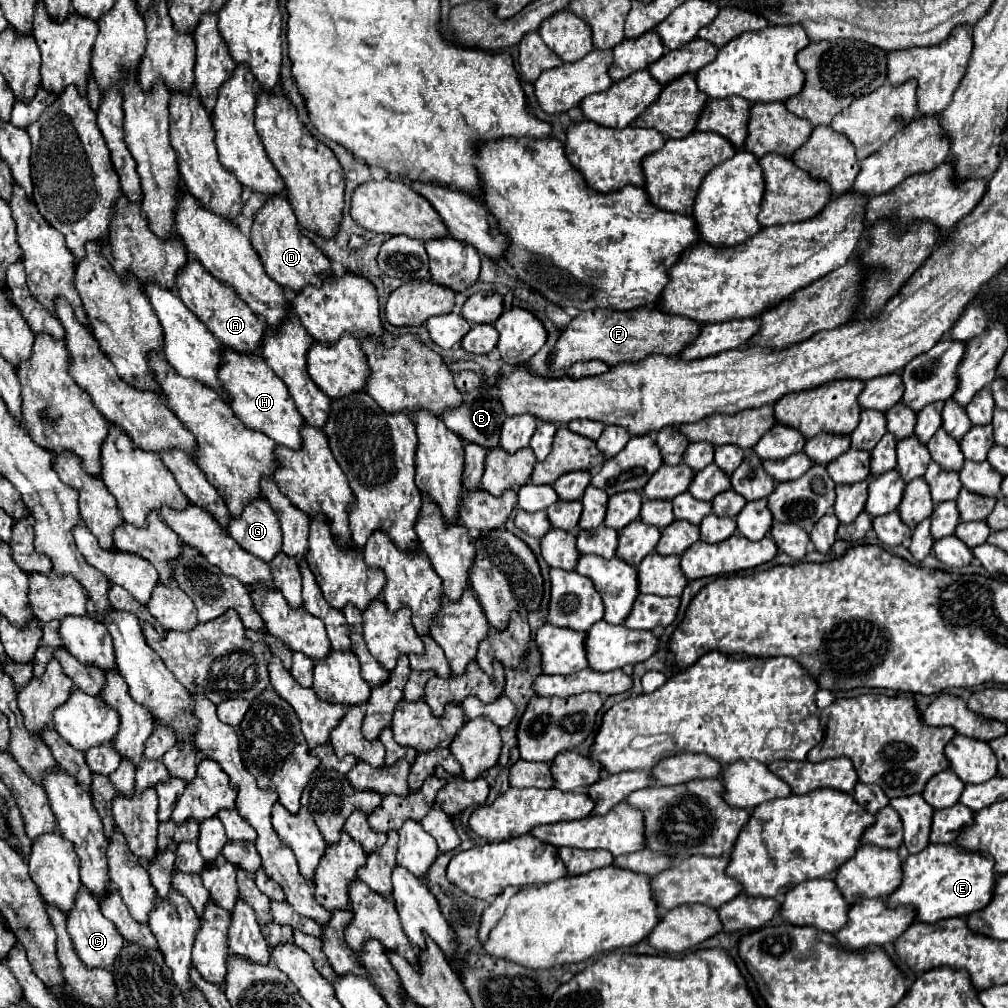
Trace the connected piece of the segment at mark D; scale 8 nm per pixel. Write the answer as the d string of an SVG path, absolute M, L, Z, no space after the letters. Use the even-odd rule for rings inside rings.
M274 194L268 196L264 206L258 210L258 214L254 216L252 222L252 236L250 242L254 246L254 250L258 252L266 274L278 282L280 286L286 286L292 292L302 290L306 284L322 284L322 278L318 278L318 274L328 276L332 274L330 262L328 258L322 254L322 250L318 250L302 232L298 226L298 220L286 200L284 194Z

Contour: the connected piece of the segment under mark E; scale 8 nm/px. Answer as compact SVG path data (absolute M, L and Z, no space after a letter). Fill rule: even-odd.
M928 844L918 854L908 854L902 862L902 884L886 898L890 908L910 906L916 912L916 920L938 922L942 918L966 916L974 910L982 910L994 892L994 860L978 852L966 852L954 844Z

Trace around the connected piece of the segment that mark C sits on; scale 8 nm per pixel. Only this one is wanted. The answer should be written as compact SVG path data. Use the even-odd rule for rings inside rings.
M82 886L82 890L78 890L78 898L74 900L74 906L66 912L66 928L68 928L68 934L74 942L74 948L80 956L80 960L86 966L108 968L118 958L120 948L124 944L116 926L108 918L102 916L100 906L98 906L98 898L94 898L90 894L90 890L84 890L84 886Z

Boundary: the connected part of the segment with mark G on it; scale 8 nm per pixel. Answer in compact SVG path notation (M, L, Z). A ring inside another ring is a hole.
M258 498L258 502L246 506L246 510L238 518L230 514L228 534L246 552L264 562L270 562L282 548L280 522L266 498Z

